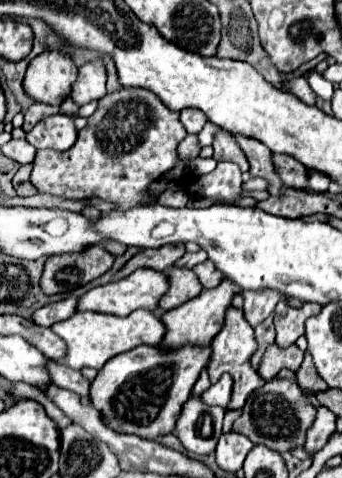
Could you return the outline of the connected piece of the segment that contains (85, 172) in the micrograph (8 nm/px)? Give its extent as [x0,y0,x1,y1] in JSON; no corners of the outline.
[30,87,186,209]

